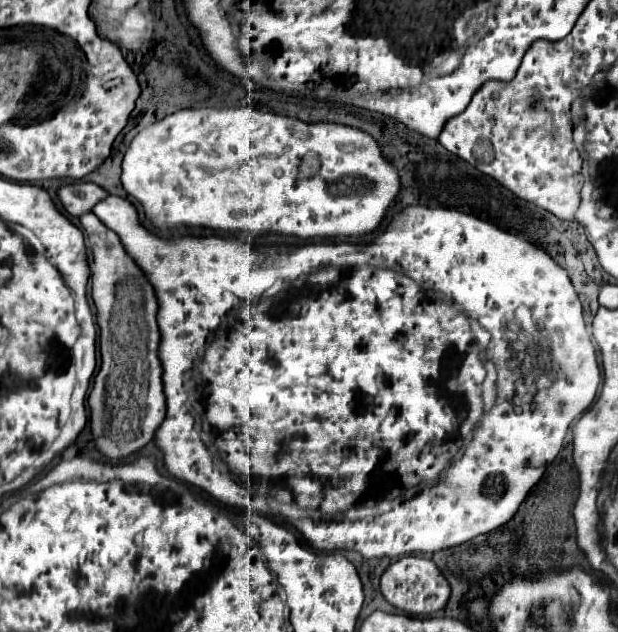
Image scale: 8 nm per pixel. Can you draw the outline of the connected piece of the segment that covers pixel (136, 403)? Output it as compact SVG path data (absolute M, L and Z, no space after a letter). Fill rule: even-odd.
M93 213L81 215L79 221L87 231L89 247L93 251L91 295L101 329L101 369L87 399L91 409L91 433L97 449L109 461L117 461L151 441L155 429L165 417L165 395L161 383L163 367L157 357L161 343L157 327L157 297L153 285L129 257L117 233L107 229Z

